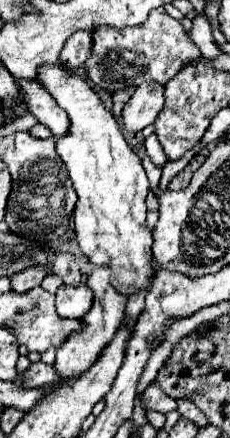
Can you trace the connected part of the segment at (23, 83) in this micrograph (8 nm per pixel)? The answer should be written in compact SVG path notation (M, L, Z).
M19 80L19 86L27 98L27 106L29 112L41 122L45 124L53 136L59 138L59 134L67 132L67 112L55 102L55 98L43 90L43 86L37 80Z

